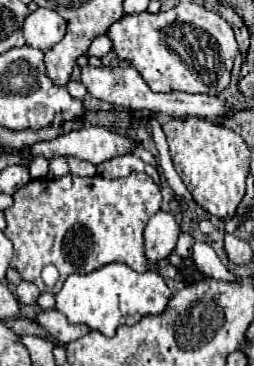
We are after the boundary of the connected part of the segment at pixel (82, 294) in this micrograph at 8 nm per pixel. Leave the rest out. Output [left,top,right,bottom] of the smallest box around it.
[56,262,170,336]

